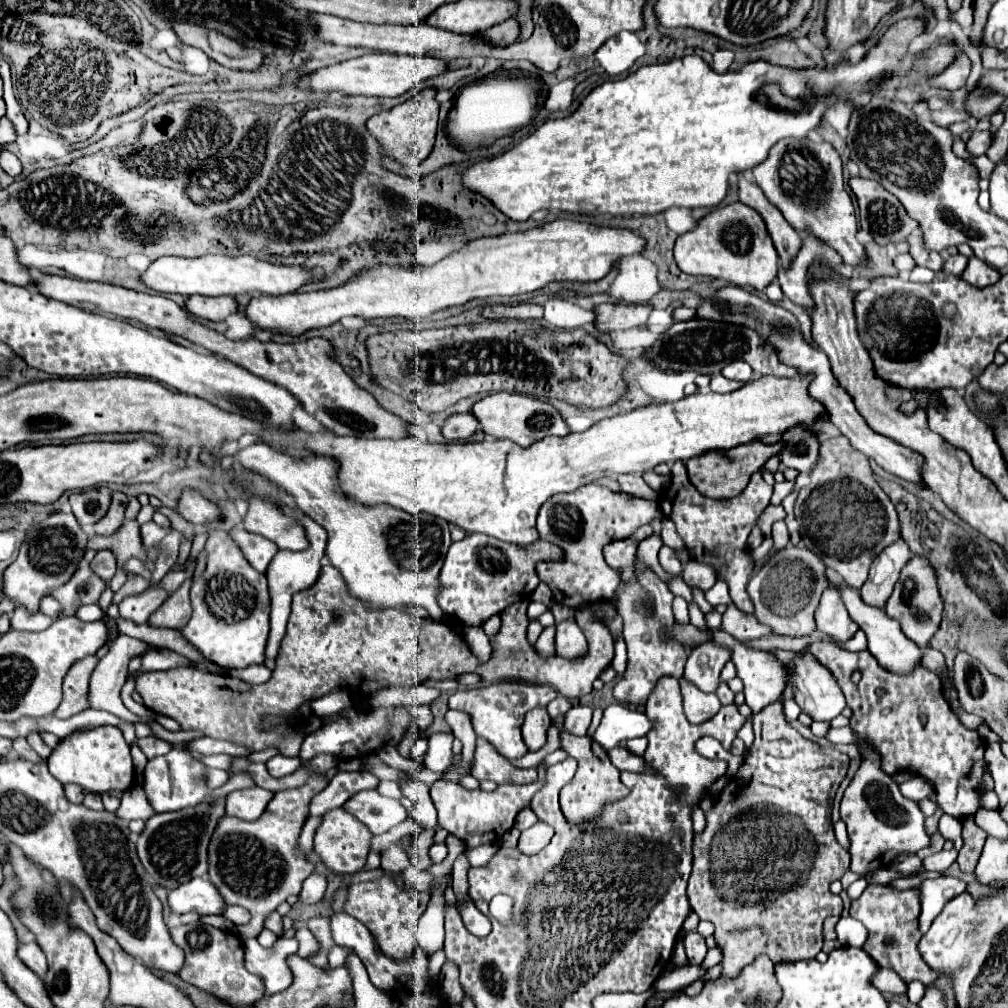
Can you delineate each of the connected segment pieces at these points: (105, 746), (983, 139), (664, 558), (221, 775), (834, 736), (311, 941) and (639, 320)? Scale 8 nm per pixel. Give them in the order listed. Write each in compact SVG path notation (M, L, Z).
M95 728L77 734L75 738L67 738L65 744L61 744L49 756L49 772L61 784L77 784L95 794L103 794L109 790L125 792L135 781L130 745L119 728Z
M973 130L971 138L967 140L967 152L969 152L971 158L977 158L977 156L985 154L989 146L991 146L991 136L989 136L989 132Z
M663 546L663 548L659 550L659 562L661 562L663 570L669 572L669 574L679 574L679 572L683 572L683 566L681 566L675 550L669 548L669 546Z
M209 770L209 774L207 774L209 788L223 786L227 780L229 780L229 772L225 772L225 770Z
M845 726L845 728L829 728L827 740L829 742L839 742L839 744L857 744L857 738L853 736L849 726Z
M299 928L295 932L295 936L299 936L299 948L301 948L303 958L307 958L309 954L313 954L317 950L317 940L313 938L313 934L307 928Z
M601 304L595 308L595 328L599 332L615 332L615 330L627 330L635 326L643 326L647 322L647 316L651 312L651 306L643 304Z

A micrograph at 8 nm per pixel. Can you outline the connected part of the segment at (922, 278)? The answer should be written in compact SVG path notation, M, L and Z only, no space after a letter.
M915 266L915 268L911 270L911 274L909 274L909 280L913 280L913 282L931 282L933 276L935 276L935 274L933 274L929 268Z

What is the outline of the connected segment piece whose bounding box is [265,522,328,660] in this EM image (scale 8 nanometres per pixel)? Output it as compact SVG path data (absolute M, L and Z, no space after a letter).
M311 522L311 546L307 550L301 552L277 552L273 556L273 560L269 562L267 568L267 580L269 580L269 596L271 599L270 608L270 631L269 642L267 642L267 650L265 650L265 660L275 660L277 650L279 650L279 642L285 634L285 626L287 626L287 618L291 612L291 596L295 592L307 590L309 586L315 584L315 580L319 578L319 570L321 570L321 558L325 555L325 548L327 544L327 534L324 528L319 524Z

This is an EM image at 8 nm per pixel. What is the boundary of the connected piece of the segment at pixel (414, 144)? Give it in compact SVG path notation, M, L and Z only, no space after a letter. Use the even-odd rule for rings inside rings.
M423 88L419 90L413 98L393 106L387 112L375 114L369 122L367 128L369 132L379 140L379 144L387 150L391 150L391 156L407 166L417 166L421 164L433 144L435 144L435 132L437 132L437 116L439 116L439 102L435 100L435 88Z

